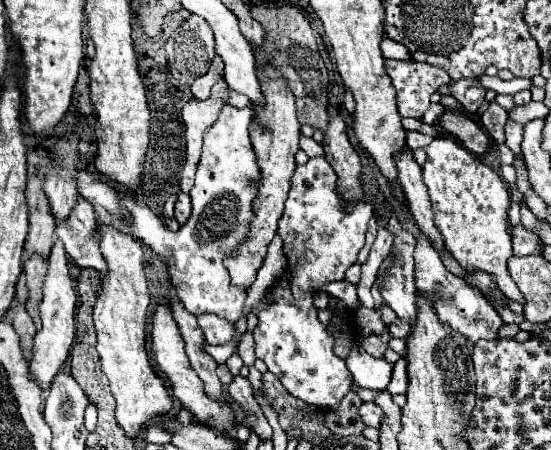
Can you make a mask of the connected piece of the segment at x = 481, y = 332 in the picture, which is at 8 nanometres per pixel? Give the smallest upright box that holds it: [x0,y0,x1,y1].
[414,233,502,343]

